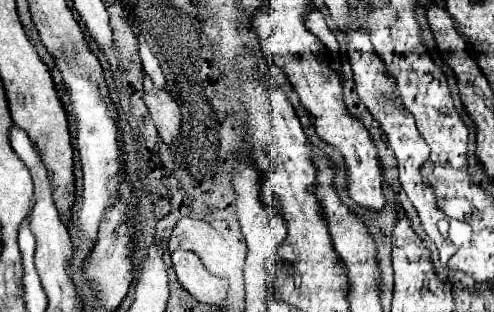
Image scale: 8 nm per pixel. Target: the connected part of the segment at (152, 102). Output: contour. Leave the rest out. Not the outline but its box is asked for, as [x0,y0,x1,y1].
[144,77,182,149]

